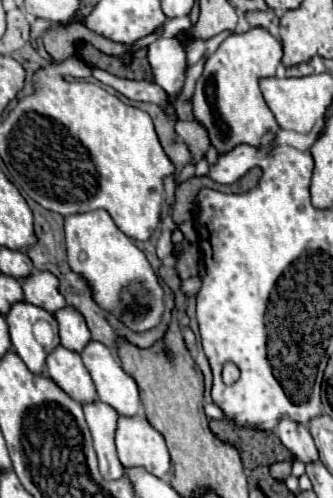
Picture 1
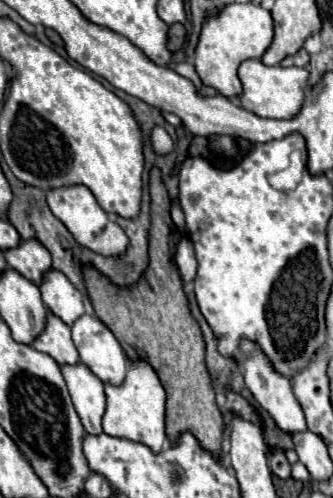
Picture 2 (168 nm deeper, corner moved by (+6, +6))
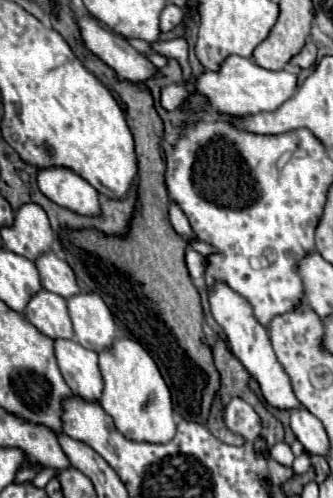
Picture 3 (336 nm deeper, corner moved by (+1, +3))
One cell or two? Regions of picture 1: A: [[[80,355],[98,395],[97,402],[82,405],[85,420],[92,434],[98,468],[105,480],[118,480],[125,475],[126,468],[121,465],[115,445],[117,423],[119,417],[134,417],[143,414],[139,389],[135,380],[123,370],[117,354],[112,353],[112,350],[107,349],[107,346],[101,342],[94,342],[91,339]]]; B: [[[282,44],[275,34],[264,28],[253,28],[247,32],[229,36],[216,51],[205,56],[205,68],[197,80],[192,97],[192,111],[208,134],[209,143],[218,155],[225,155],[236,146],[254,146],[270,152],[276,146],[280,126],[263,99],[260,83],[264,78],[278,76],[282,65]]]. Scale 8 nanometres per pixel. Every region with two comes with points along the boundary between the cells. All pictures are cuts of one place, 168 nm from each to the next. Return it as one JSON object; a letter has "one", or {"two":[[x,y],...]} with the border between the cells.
{"A":{"two":[[98,401],[100,400],[108,405],[120,416]]},"B":"one"}

